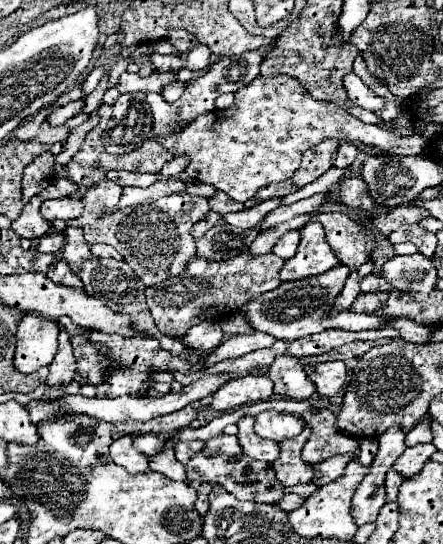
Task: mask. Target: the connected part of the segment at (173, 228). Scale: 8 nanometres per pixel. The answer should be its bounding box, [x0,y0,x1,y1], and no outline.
[65,180,211,286]

